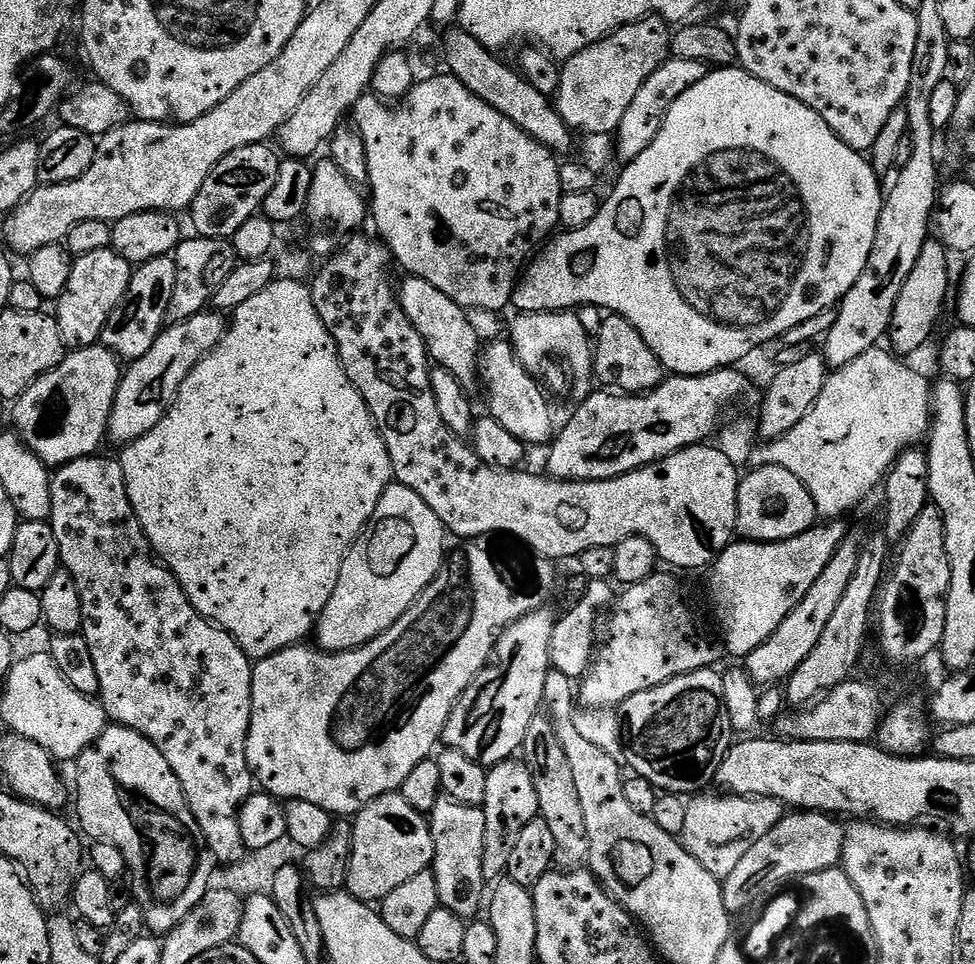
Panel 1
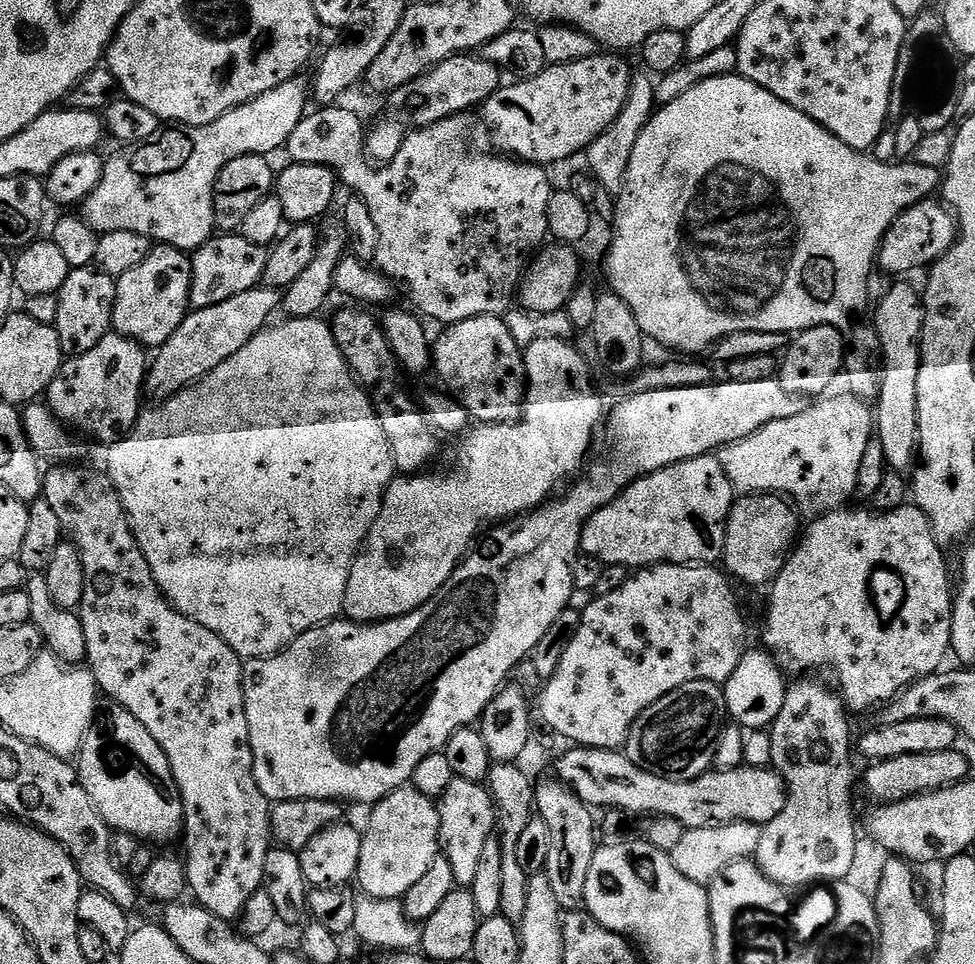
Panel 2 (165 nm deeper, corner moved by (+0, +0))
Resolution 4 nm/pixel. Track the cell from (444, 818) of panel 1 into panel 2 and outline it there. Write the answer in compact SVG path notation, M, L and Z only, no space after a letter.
M454 778L448 789L438 797L438 807L442 855L450 862L450 870L454 870L457 885L464 890L471 889L478 874L478 865L482 862L482 850L486 850L486 842L493 839L498 828L492 793L484 784Z

